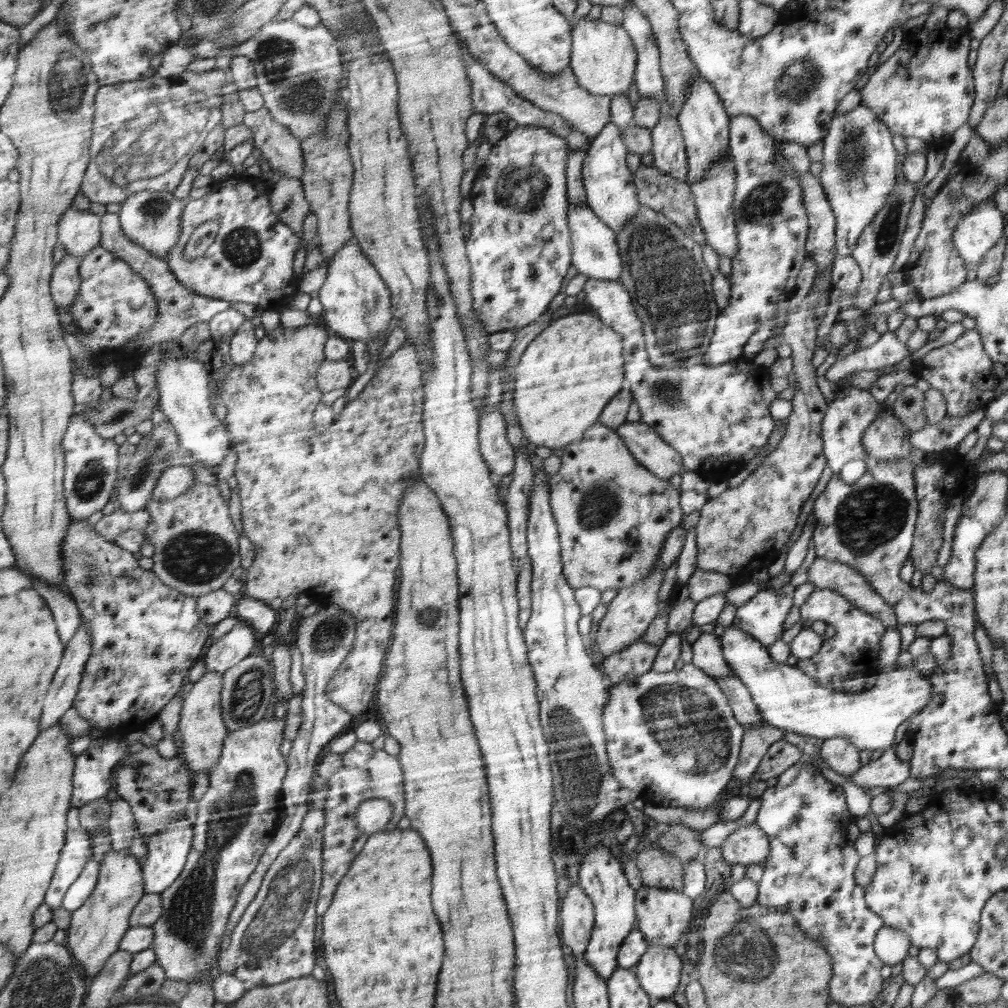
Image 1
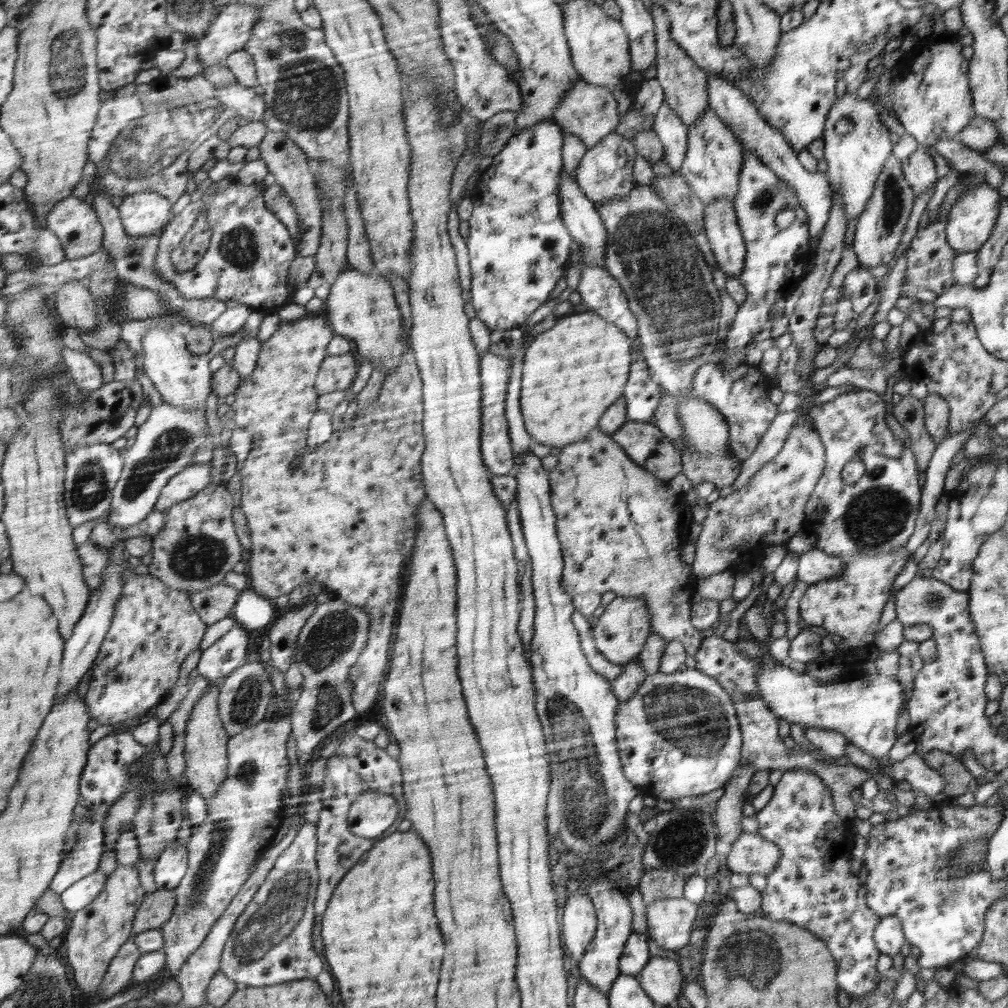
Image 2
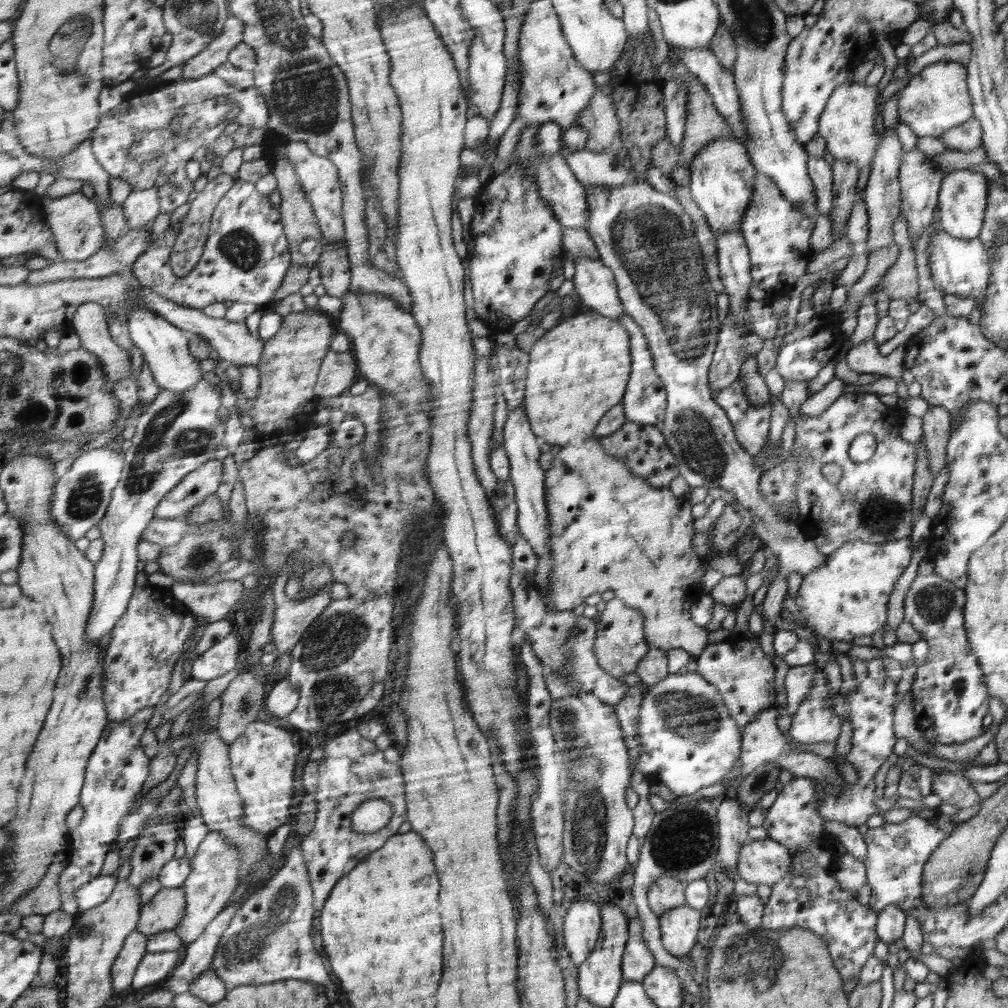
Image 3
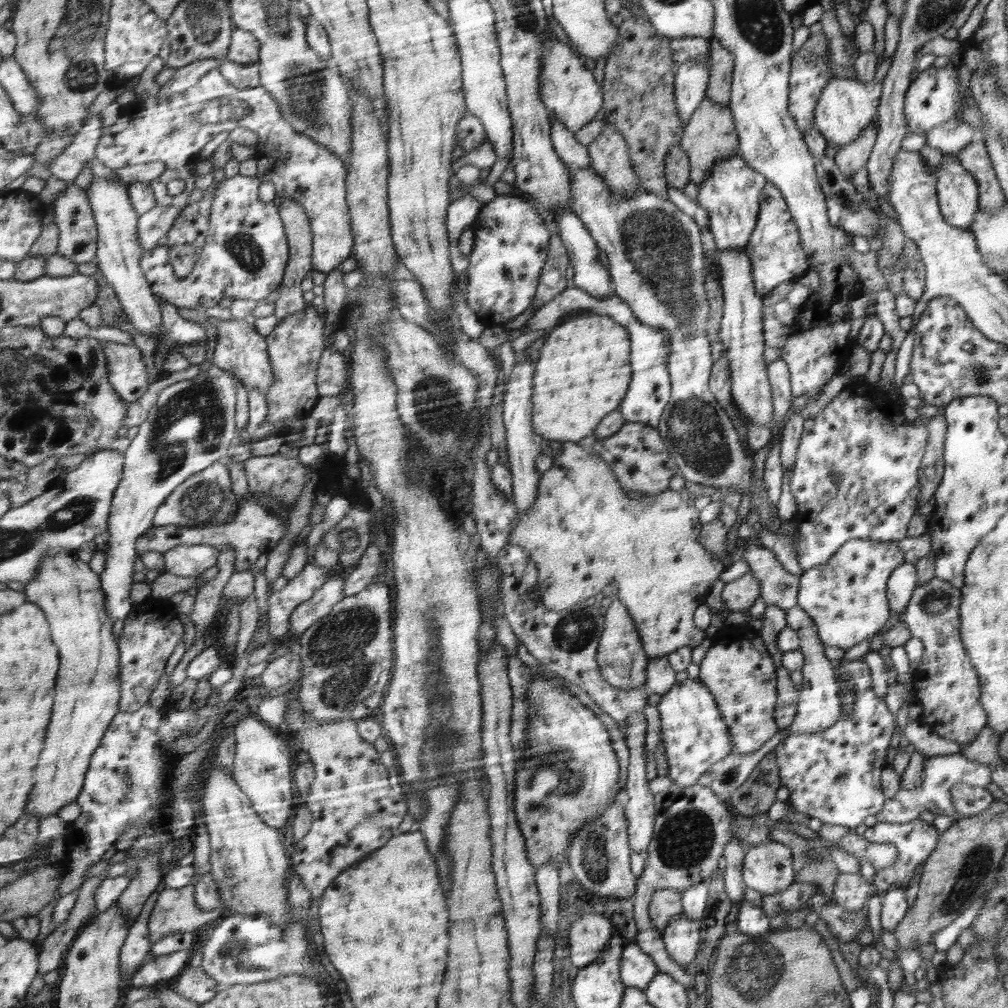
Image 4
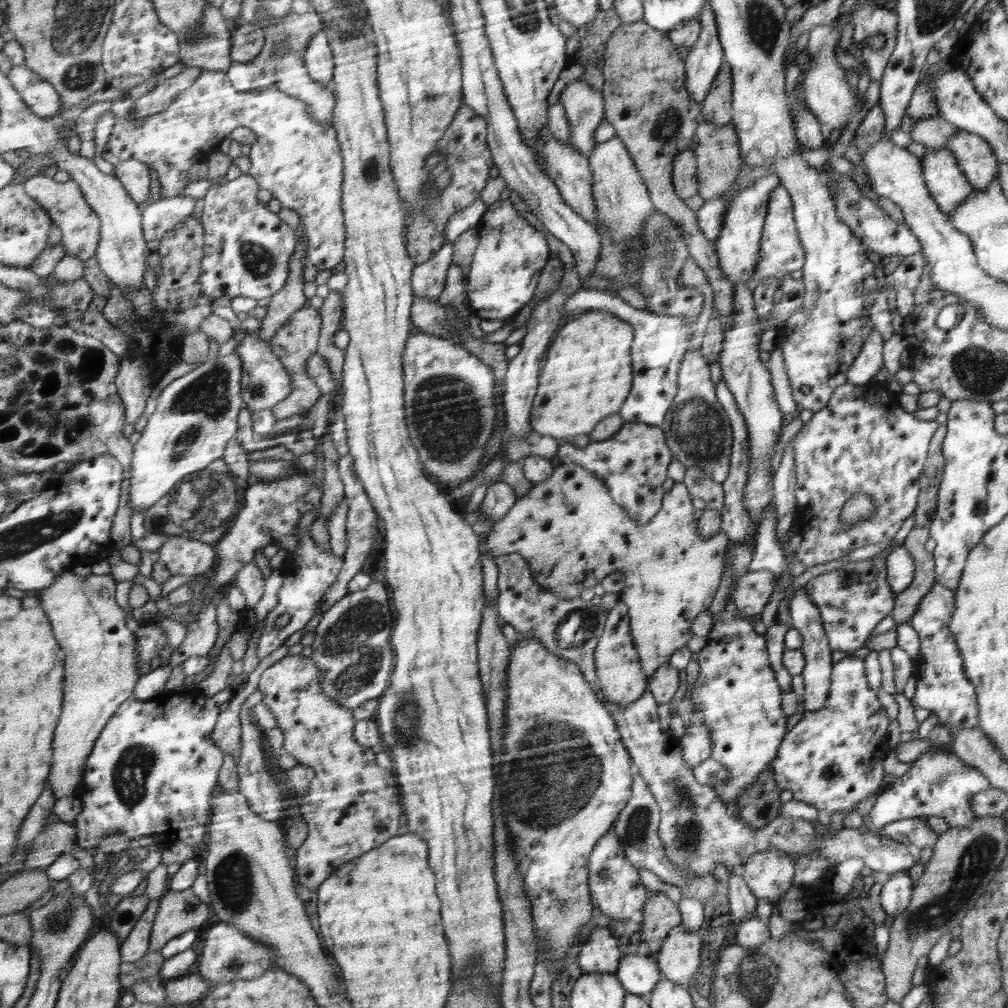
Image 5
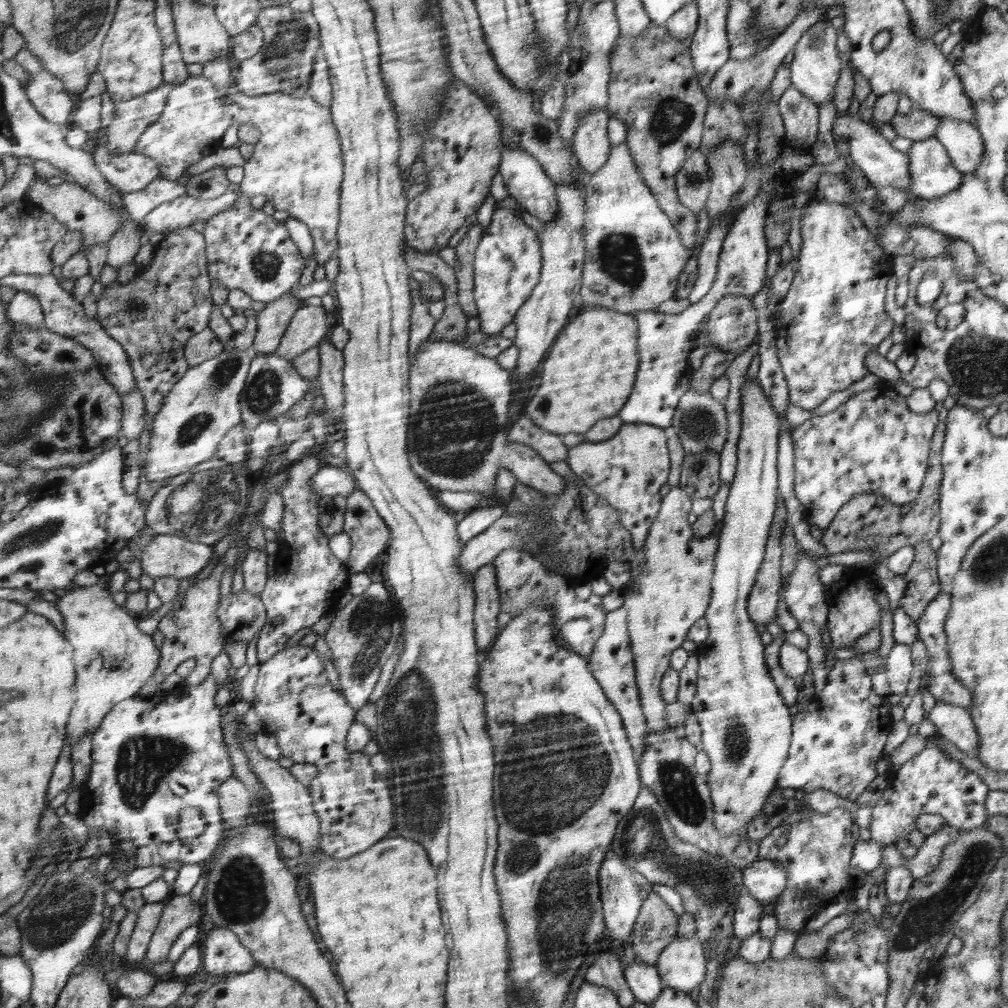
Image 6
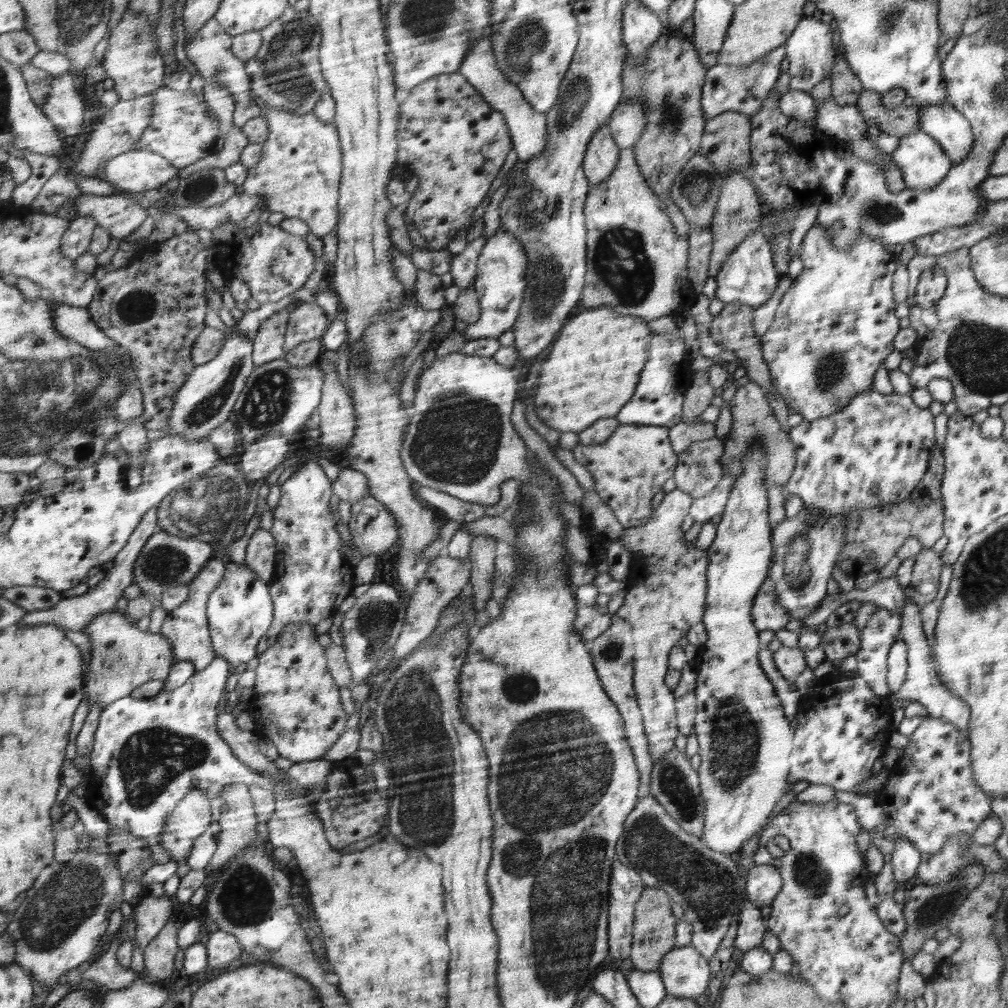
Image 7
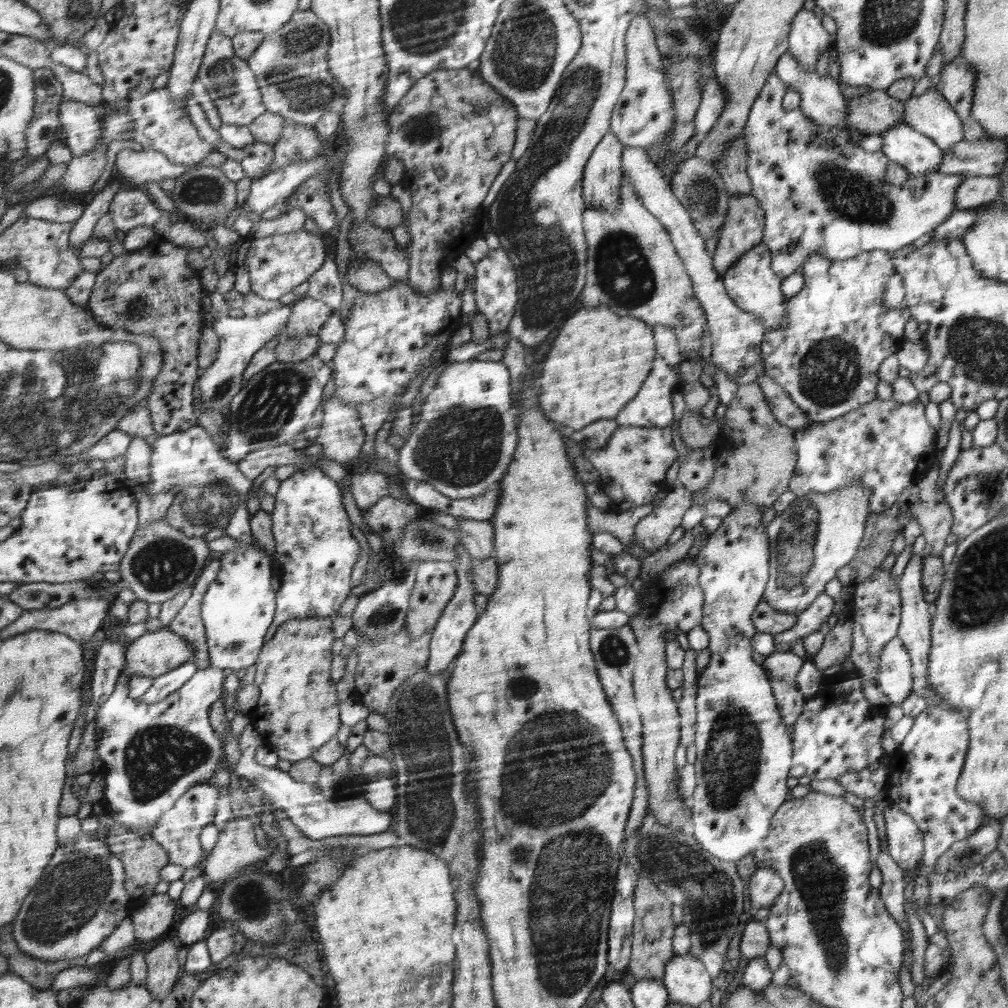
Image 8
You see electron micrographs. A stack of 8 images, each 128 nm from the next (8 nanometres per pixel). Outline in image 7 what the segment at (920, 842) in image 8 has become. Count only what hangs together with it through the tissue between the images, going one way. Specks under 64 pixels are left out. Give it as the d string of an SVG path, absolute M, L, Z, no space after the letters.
M898 837L892 853L891 865L894 881L900 885L908 885L908 879L917 874L917 868L925 856L918 851L916 845L908 837Z

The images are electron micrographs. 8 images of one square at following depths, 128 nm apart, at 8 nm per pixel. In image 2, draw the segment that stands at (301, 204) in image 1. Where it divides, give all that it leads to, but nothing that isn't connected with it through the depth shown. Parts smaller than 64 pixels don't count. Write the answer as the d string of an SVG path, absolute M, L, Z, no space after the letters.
M272 184L264 191L265 205L272 211L284 226L288 229L294 240L300 237L300 224L298 224L298 212L290 202L290 196L284 194L280 184Z

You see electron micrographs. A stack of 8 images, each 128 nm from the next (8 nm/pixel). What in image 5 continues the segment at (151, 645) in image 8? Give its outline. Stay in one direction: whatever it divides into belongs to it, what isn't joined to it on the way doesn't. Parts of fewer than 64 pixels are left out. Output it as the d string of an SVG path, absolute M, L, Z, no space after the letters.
M73 570L63 573L48 589L42 589L38 594L41 606L49 612L54 628L58 632L60 644L69 652L66 661L65 703L58 728L56 740L56 766L50 784L56 788L58 798L62 799L81 789L82 773L87 767L90 756L96 748L102 732L109 726L110 720L117 714L119 708L131 697L135 696L138 683L141 682L137 632L128 628L128 617L131 616L125 608L116 602L116 590L119 580L113 573L103 576L95 573L82 577Z

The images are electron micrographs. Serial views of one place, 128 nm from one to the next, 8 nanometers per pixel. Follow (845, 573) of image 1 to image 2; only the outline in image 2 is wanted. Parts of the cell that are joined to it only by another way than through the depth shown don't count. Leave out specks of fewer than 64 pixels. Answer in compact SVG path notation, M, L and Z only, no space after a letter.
M813 546L806 552L792 552L787 549L787 554L798 556L797 580L808 584L817 583L822 579L836 579L846 570L846 562L839 556L832 556Z

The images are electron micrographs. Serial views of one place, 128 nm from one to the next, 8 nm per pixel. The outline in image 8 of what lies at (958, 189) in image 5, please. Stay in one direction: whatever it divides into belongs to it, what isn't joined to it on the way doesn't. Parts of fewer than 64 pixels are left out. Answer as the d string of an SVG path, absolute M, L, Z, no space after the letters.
M905 123L879 133L882 137L882 152L888 161L901 164L909 172L909 178L939 171L945 152L925 133L912 129Z

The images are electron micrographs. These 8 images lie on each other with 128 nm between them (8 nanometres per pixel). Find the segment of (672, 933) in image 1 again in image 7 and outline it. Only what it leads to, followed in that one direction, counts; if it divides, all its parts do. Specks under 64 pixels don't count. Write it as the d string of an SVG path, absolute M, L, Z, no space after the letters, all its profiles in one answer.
M691 945L677 948L665 955L659 971L664 983L667 995L677 998L698 998L706 992L708 980L710 980L710 968L706 964L704 956L697 952Z

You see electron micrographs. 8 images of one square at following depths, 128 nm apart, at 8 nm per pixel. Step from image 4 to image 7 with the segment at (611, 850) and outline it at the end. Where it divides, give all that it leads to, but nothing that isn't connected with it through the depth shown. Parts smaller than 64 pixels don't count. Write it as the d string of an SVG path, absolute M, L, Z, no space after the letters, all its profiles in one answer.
M619 860L612 862L612 880L610 880L610 920L608 920L608 944L610 944L610 956L614 959L614 965L620 964L631 954L631 941L633 937L634 909L636 901L640 899L642 891L646 889L640 874L635 870L624 866Z

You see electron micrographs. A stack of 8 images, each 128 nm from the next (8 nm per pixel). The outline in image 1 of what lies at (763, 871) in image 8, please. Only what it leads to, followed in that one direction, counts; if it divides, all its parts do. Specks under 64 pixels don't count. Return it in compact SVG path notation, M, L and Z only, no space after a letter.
M755 822L734 830L720 849L723 859L730 865L764 864L772 854L769 836Z

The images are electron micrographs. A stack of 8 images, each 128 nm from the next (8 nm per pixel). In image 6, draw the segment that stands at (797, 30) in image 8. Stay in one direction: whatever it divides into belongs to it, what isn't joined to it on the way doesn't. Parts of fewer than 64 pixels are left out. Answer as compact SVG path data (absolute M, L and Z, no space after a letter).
M826 19L818 21L798 40L794 46L794 59L791 62L791 85L798 88L802 94L821 106L824 101L834 103L834 89L840 77L840 59L837 50L837 23Z

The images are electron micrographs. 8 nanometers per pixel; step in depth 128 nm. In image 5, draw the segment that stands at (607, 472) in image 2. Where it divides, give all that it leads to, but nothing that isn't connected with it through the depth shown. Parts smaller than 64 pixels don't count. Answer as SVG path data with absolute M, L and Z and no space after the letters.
M557 464L551 478L533 486L533 490L518 499L507 514L487 536L482 537L482 556L496 558L518 553L530 565L534 579L541 588L563 598L574 600L583 590L594 589L606 576L614 571L624 573L625 588L621 601L629 607L630 636L640 654L646 680L657 674L660 667L669 664L674 652L686 647L693 637L690 632L692 621L700 611L708 610L722 580L722 550L726 548L726 536L718 533L704 540L698 536L692 498L683 483L675 483L662 510L648 525L638 525L621 505L609 496L609 490L601 478L576 464Z

